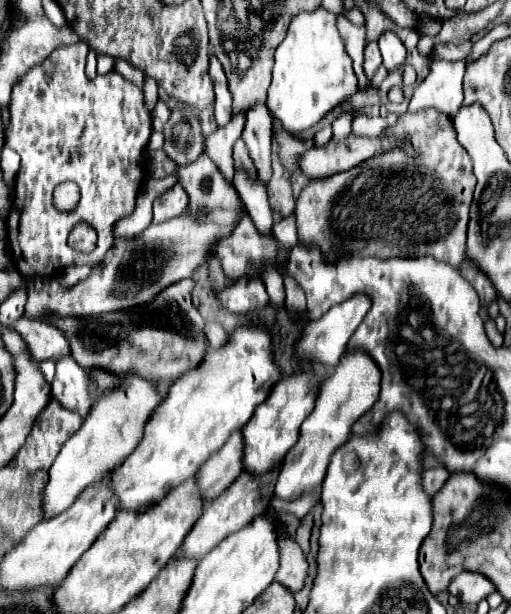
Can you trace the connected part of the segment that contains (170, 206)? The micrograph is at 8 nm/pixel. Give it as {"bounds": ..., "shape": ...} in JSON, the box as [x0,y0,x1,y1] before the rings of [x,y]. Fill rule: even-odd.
{"bounds":[154,184,188,224],"shape":[[[176,184],[174,188],[170,188],[168,192],[164,192],[154,200],[154,224],[176,218],[186,208],[188,208],[188,194],[180,184]]]}

